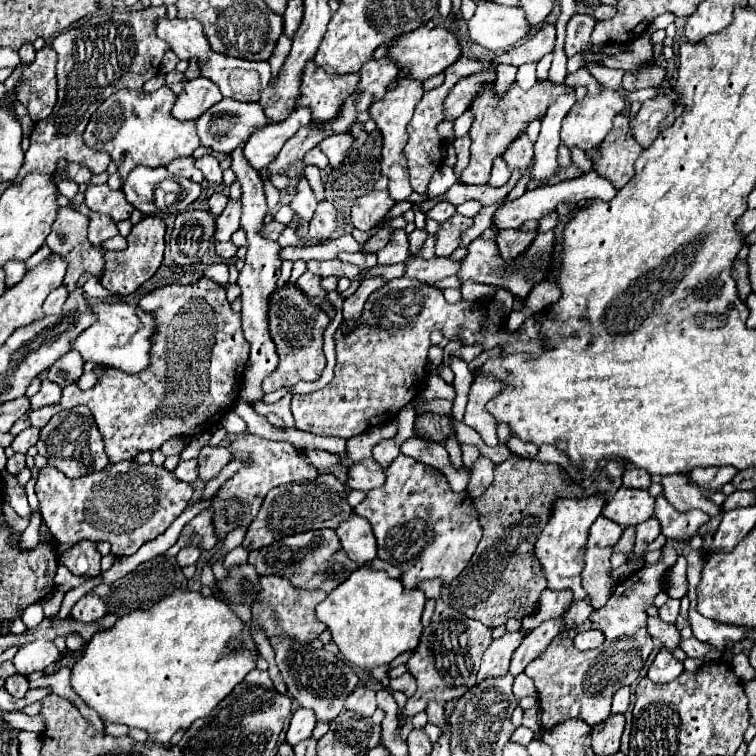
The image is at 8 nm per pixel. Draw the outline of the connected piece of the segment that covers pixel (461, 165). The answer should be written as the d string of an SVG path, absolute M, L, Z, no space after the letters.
M464 135L464 137L454 139L454 147L456 147L456 155L458 155L458 163L454 167L454 173L460 175L466 169L466 163L470 159L470 137Z

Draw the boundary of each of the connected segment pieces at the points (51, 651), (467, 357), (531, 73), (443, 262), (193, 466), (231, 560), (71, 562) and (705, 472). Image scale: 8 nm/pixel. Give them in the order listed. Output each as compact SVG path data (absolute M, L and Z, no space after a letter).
M34 641L28 643L26 647L20 647L16 657L12 659L14 667L18 669L20 675L30 675L34 671L42 671L46 669L50 663L54 663L60 657L60 651L56 649L56 645L52 641Z
M460 347L460 349L452 351L454 357L462 359L462 361L466 361L466 363L470 363L472 359L476 359L480 353L482 353L482 347Z
M526 63L526 67L520 67L518 75L516 75L516 83L522 89L530 89L536 83L536 65L534 63Z
M432 257L428 261L424 259L412 259L406 267L406 277L410 279L418 279L422 283L434 283L440 281L444 277L456 275L460 269L460 261L454 261L450 257Z
M190 459L190 461L180 461L174 475L184 481L184 483L194 483L198 479L198 459Z
M238 545L236 549L232 549L226 559L224 559L224 567L230 569L230 567L238 567L238 563L246 563L248 561L248 549L244 545Z
M82 541L76 543L70 551L62 555L62 563L68 565L68 569L78 577L98 577L102 573L100 569L100 553L96 551L96 543Z
M702 467L702 469L690 471L688 477L698 487L718 491L718 489L722 489L722 485L730 483L736 473L738 471L734 467Z

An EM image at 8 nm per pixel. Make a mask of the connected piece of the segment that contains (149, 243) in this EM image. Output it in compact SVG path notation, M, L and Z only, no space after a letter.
M144 217L138 225L132 227L130 235L126 238L128 246L126 251L106 251L104 259L104 273L102 273L102 287L108 289L114 295L130 295L134 293L144 281L148 281L156 269L162 263L162 253L164 253L164 231L166 225L160 217Z

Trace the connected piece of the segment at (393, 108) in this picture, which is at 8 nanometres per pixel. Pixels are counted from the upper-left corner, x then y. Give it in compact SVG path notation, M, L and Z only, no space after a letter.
M402 69L396 77L396 87L394 89L388 89L386 95L372 103L368 107L368 113L370 117L376 121L376 127L378 131L382 133L382 157L380 157L380 171L382 175L388 177L388 191L390 191L390 197L394 201L404 201L410 193L412 193L412 187L410 187L410 181L408 181L408 169L406 169L406 159L404 159L404 145L408 141L408 133L406 133L406 125L410 123L412 115L414 115L414 107L418 105L418 101L422 99L424 95L424 89L422 89L422 83L416 81L416 79L410 79L408 77L408 69Z

